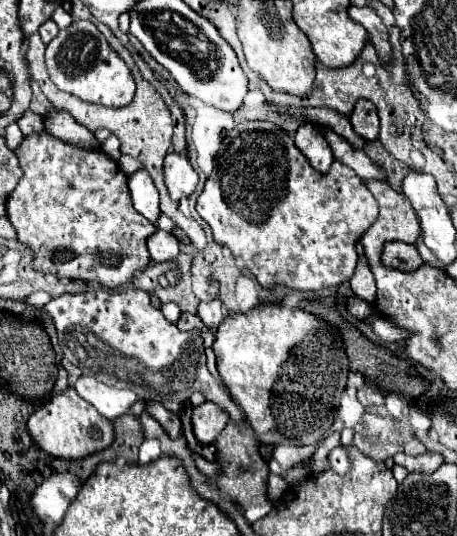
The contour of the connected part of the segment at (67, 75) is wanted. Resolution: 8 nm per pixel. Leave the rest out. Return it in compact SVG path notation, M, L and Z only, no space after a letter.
M78 20L72 22L68 28L60 30L60 34L46 46L46 68L50 80L60 90L70 92L76 98L82 98L84 102L100 104L106 108L122 108L128 106L134 98L136 86L128 66L108 46L106 38L92 22Z

